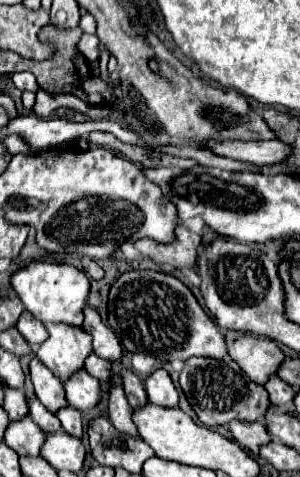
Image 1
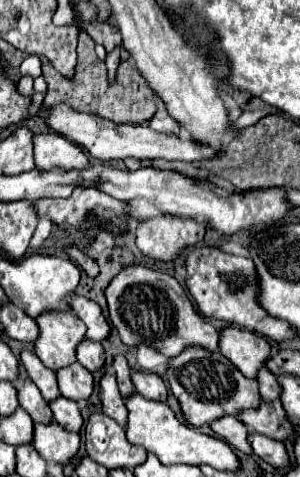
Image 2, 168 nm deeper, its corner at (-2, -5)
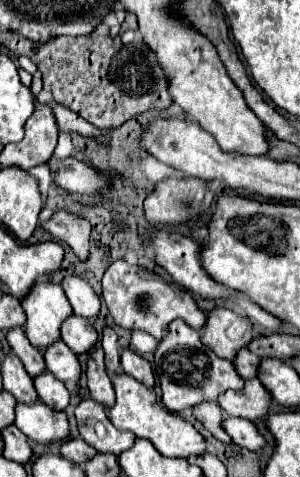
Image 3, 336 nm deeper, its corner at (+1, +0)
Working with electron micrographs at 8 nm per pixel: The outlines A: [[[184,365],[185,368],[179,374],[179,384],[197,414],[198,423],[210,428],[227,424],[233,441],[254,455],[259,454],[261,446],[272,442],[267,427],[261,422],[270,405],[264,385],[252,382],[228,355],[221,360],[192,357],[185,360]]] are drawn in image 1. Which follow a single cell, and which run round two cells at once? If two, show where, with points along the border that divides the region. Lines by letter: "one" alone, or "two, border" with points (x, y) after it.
A: two, border (260, 420), (258, 418), (252, 421), (233, 419), (228, 425)

